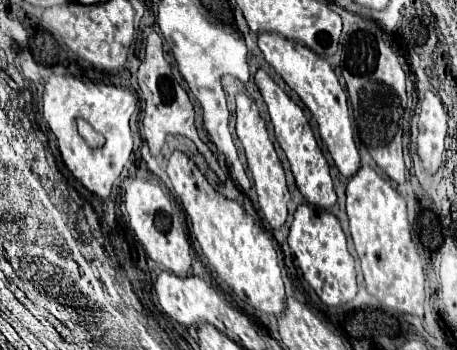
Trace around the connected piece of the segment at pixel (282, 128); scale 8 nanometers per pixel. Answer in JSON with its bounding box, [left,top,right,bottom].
[254,68,336,208]

